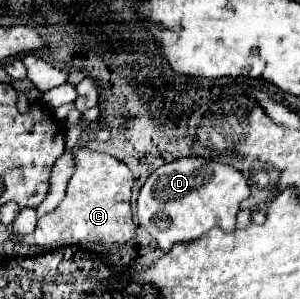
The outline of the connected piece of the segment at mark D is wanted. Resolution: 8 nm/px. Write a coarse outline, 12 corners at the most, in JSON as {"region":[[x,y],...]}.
{"region":[[201,156],[159,166],[137,200],[163,252],[235,230],[249,184]]}

